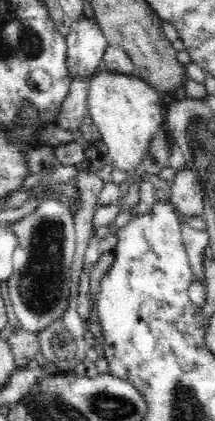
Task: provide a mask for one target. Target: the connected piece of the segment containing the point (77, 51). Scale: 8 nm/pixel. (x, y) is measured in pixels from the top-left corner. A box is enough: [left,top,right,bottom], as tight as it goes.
[66,16,108,81]

